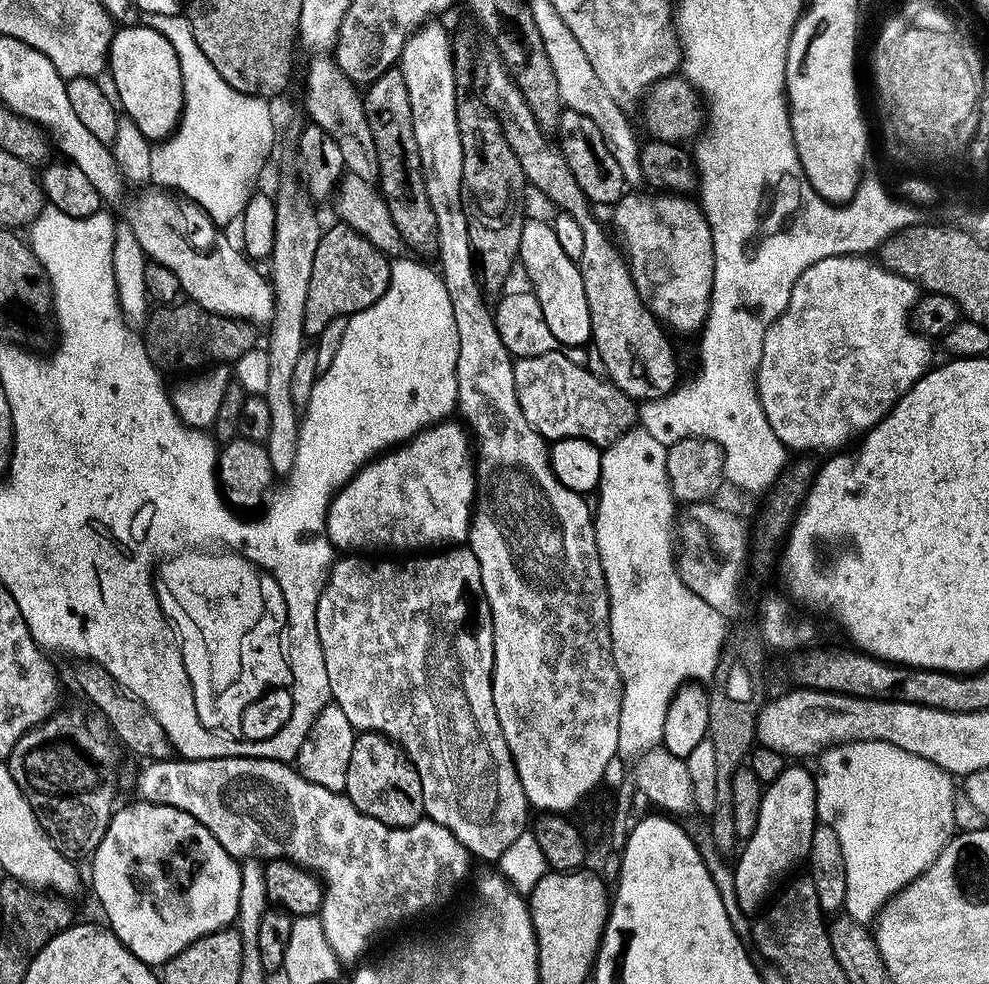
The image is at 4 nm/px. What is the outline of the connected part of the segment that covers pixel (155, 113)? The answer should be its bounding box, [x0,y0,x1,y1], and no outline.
[106,26,184,140]

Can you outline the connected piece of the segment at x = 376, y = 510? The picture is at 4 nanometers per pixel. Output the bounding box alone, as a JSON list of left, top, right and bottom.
[328,418,475,550]

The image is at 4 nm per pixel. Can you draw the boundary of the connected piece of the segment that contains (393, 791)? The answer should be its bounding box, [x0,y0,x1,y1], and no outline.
[343,732,425,828]

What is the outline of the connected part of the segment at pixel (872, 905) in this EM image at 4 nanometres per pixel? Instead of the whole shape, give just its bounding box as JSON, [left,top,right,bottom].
[814,740,958,925]

